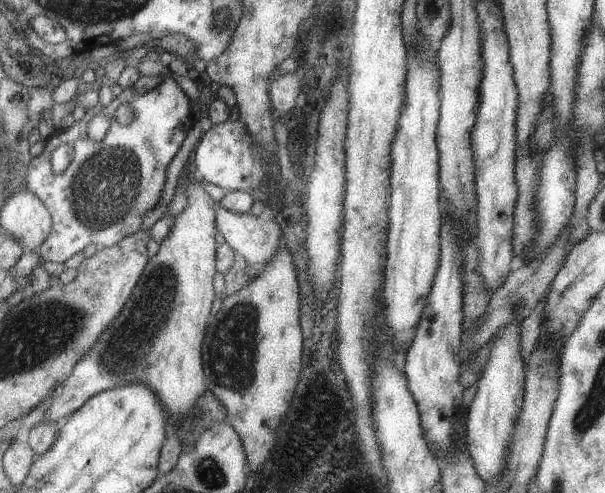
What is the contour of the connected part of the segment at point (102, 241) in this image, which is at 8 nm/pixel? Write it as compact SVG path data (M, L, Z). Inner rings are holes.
M161 74L157 76L157 85L148 92L136 94L130 87L122 88L106 106L98 102L85 110L72 126L54 132L44 142L42 152L30 159L22 182L42 201L51 216L49 235L36 249L44 264L52 268L88 244L109 247L138 231L144 214L158 206L166 166L178 152L195 119L192 104L176 79ZM125 102L132 107L133 120L122 126L114 118L114 111ZM97 114L104 114L109 120L108 132L98 142L86 134L88 121ZM61 144L72 146L72 158L65 170L54 174L50 169L50 153Z

